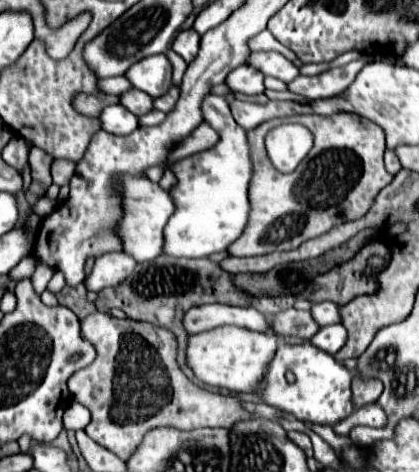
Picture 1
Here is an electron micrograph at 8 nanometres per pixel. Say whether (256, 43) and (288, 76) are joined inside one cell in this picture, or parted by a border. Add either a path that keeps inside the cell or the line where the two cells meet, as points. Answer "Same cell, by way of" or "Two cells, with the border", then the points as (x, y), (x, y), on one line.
Two cells, with the border (251, 51), (276, 51), (280, 54), (283, 54), (288, 60), (291, 60), (293, 62)

